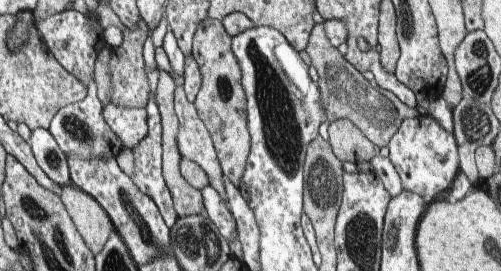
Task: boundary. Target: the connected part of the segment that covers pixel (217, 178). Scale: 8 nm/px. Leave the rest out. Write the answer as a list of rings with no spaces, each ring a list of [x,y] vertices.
[[[176,87],[174,91],[174,109],[179,121],[179,131],[177,132],[177,147],[182,157],[191,159],[202,167],[209,178],[209,185],[216,189],[225,203],[227,203],[227,197],[225,194],[225,182],[227,181],[223,175],[222,167],[219,163],[216,149],[214,148],[211,135],[203,121],[201,121],[199,114],[197,113],[194,103],[191,103],[187,99],[184,87]]]

